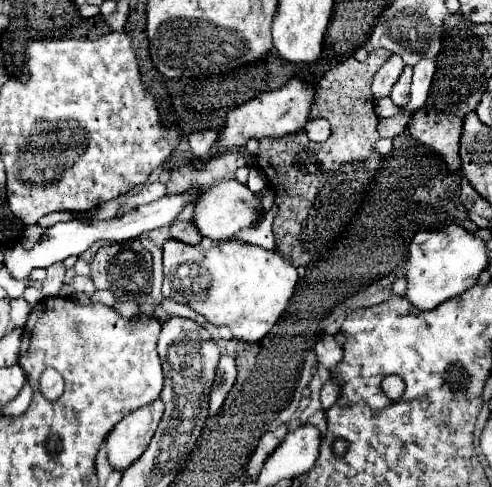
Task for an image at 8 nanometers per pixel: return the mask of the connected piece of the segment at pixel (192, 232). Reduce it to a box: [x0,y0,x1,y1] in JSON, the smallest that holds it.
[170,220,202,244]

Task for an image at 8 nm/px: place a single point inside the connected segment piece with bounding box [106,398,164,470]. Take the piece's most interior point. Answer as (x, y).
(129, 438)

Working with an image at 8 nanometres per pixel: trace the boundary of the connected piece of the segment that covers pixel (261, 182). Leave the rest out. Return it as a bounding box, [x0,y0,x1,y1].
[248,166,266,192]

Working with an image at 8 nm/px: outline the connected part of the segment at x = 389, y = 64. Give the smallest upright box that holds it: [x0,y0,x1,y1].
[372,54,404,98]

